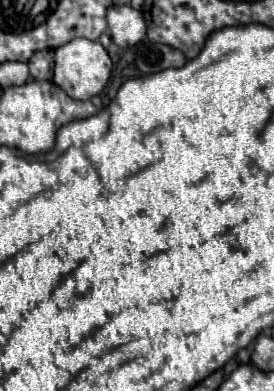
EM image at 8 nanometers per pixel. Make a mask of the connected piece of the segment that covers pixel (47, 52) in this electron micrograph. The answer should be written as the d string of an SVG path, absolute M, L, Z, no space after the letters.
M44 49L32 55L32 59L28 61L30 65L30 73L34 79L50 79L50 65L54 59L53 49Z

